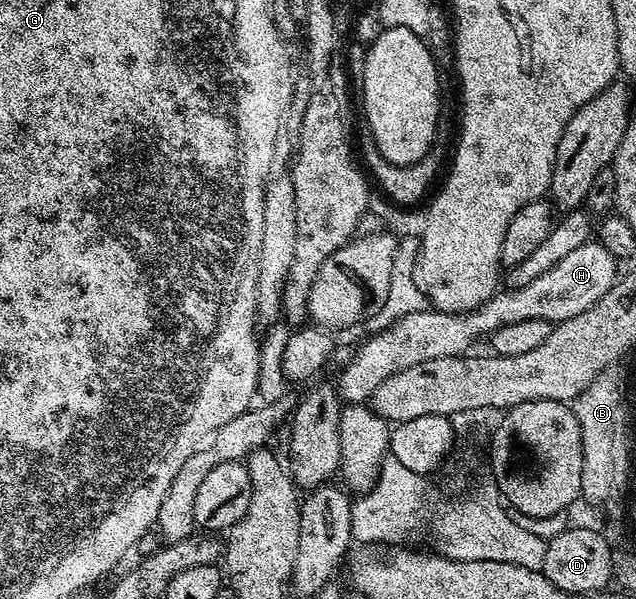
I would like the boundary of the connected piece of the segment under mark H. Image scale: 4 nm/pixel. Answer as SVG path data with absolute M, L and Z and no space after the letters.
M598 240L587 242L581 248L576 248L560 260L558 264L544 272L539 278L532 280L524 286L511 287L512 290L500 290L478 309L470 313L450 314L437 310L425 310L412 313L394 322L385 330L373 333L355 354L339 380L336 380L337 394L343 405L363 405L377 388L378 384L384 382L390 376L404 371L406 368L414 367L416 364L425 363L428 360L442 359L444 356L463 355L476 339L491 335L499 327L514 324L521 320L542 319L553 324L573 319L579 313L584 312L598 302L613 287L619 277L618 260L610 252L606 251L604 245Z

